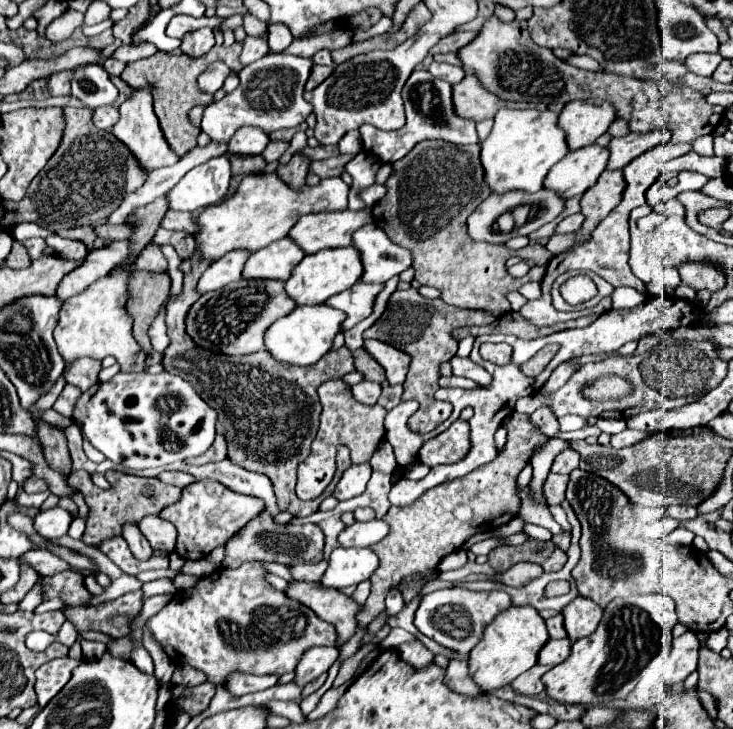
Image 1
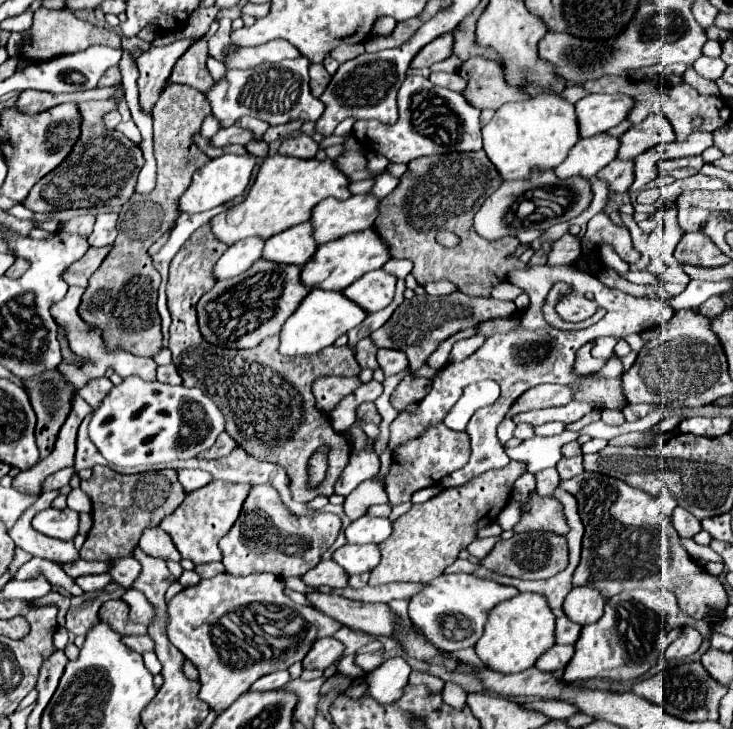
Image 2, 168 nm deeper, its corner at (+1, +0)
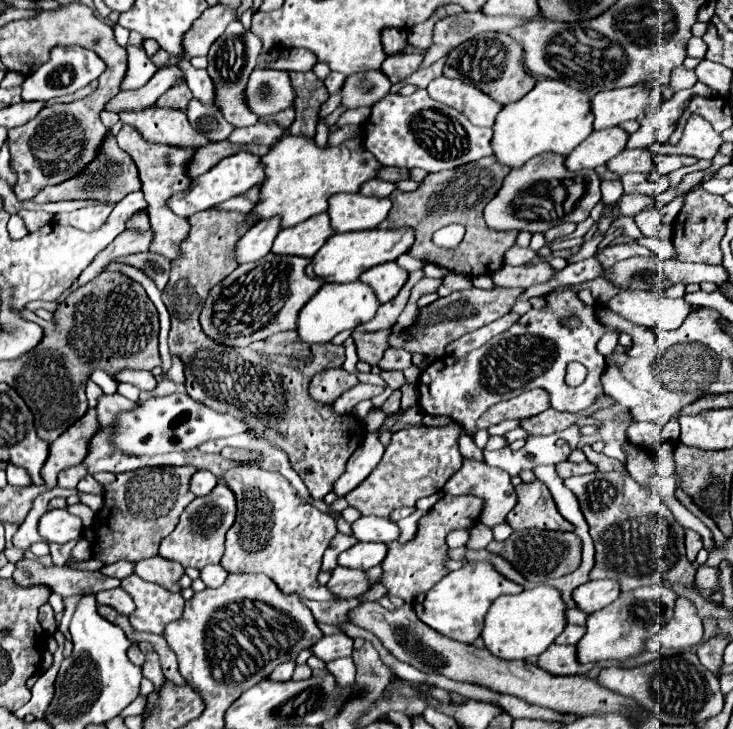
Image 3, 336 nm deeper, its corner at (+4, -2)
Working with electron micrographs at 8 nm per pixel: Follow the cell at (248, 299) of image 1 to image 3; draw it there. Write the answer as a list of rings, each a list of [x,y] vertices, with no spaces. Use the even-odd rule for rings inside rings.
[[[267,254],[257,262],[237,266],[227,278],[211,288],[201,310],[203,332],[225,346],[249,346],[277,332],[293,330],[299,310],[323,286],[321,280],[305,276],[307,258]]]

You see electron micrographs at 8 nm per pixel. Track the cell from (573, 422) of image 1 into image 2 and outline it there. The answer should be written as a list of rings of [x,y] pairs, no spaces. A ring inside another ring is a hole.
[[[552,422],[552,424],[542,424],[542,426],[536,426],[536,428],[534,428],[534,432],[536,432],[536,436],[554,436],[554,434],[560,434],[564,428],[566,428],[566,424]]]

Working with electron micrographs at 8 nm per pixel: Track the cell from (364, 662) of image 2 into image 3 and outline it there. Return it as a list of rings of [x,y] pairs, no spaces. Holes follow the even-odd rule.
[[[341,658],[327,664],[327,670],[335,676],[339,688],[347,688],[355,682],[355,664],[351,658]]]

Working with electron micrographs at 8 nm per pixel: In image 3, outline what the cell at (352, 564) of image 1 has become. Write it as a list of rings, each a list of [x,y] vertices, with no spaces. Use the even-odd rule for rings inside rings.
[[[357,542],[349,550],[341,552],[337,558],[337,564],[343,568],[355,568],[355,570],[369,570],[385,558],[387,546],[385,544],[367,544],[367,542]]]

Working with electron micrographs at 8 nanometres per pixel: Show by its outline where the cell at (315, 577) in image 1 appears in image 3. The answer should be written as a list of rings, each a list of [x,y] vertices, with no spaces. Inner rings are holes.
[[[337,566],[331,572],[331,578],[327,582],[327,588],[333,594],[337,594],[339,598],[345,600],[345,598],[355,598],[355,596],[363,594],[369,588],[369,582],[367,582],[367,578],[365,578],[363,572]]]

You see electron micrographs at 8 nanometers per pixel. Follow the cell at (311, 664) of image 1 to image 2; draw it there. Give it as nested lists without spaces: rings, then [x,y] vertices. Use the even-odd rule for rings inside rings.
[[[332,636],[318,638],[312,646],[312,650],[304,658],[304,668],[308,670],[326,670],[330,664],[334,664],[344,654],[344,644]]]

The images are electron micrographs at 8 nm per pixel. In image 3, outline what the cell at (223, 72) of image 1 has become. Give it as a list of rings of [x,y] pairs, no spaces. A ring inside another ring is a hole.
[[[283,50],[277,60],[265,64],[267,68],[277,68],[277,70],[297,70],[297,72],[307,72],[313,70],[317,58],[309,50]]]

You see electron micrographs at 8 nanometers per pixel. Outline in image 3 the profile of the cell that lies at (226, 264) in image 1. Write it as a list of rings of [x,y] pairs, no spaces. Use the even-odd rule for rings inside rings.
[[[263,220],[251,226],[235,244],[233,258],[237,264],[247,264],[269,254],[275,236],[279,234],[279,220]]]

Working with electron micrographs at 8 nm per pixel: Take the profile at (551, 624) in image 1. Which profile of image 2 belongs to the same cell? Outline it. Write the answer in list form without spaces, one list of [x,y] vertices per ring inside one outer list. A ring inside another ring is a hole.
[[[562,616],[556,620],[556,642],[558,644],[574,644],[580,636],[580,630],[582,630],[580,624]]]

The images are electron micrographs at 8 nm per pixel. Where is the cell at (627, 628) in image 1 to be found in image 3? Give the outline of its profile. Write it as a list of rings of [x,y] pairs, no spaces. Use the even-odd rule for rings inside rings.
[[[663,584],[621,592],[621,596],[613,604],[605,606],[601,612],[593,612],[593,616],[587,618],[587,632],[577,642],[579,664],[603,660],[623,662],[627,658],[635,658],[641,652],[645,652],[647,638],[655,636],[671,620],[677,600],[675,596],[677,594]]]

